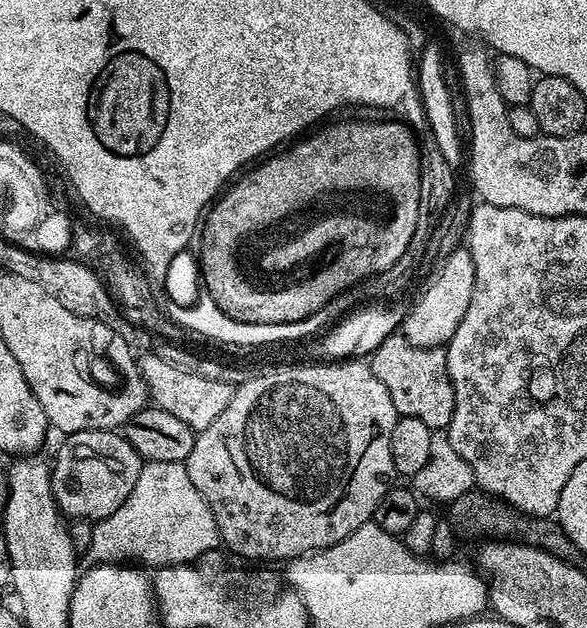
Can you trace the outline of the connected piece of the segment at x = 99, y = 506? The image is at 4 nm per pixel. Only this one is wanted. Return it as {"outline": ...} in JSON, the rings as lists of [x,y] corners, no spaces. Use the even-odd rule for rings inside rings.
{"outline":[[[80,430],[66,434],[60,440],[61,447],[57,455],[51,458],[51,488],[62,515],[69,520],[88,519],[94,524],[111,516],[111,512],[115,512],[115,508],[119,508],[119,504],[131,496],[131,488],[135,488],[135,480],[139,480],[143,459],[137,455],[124,433],[117,430]],[[105,458],[117,458],[117,470]]]}

